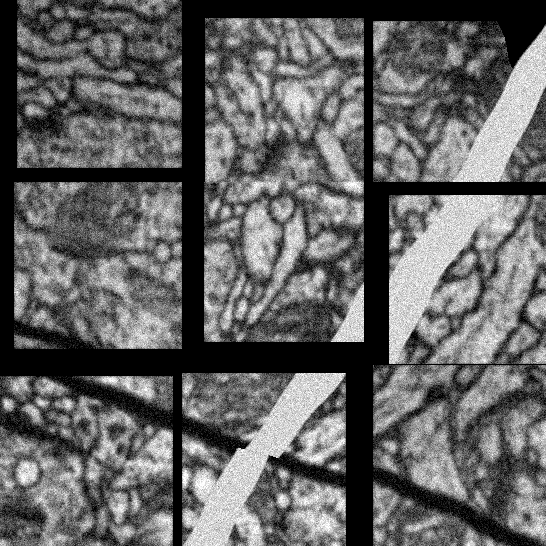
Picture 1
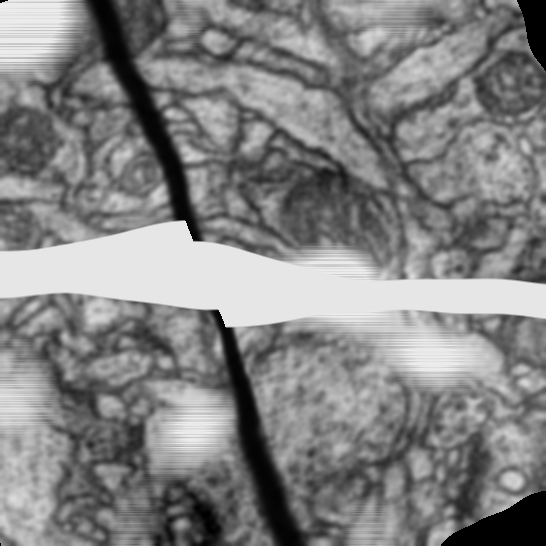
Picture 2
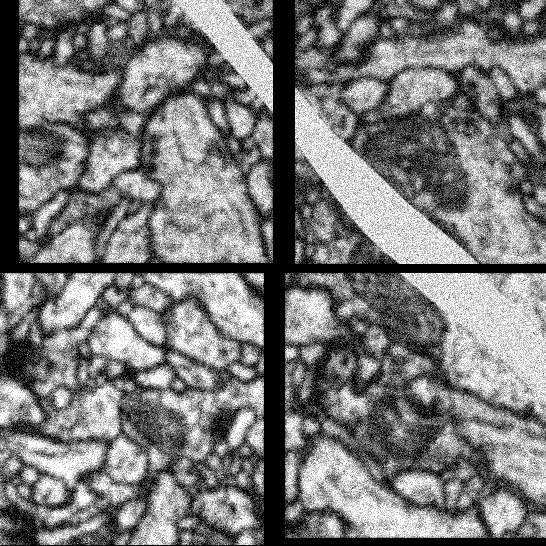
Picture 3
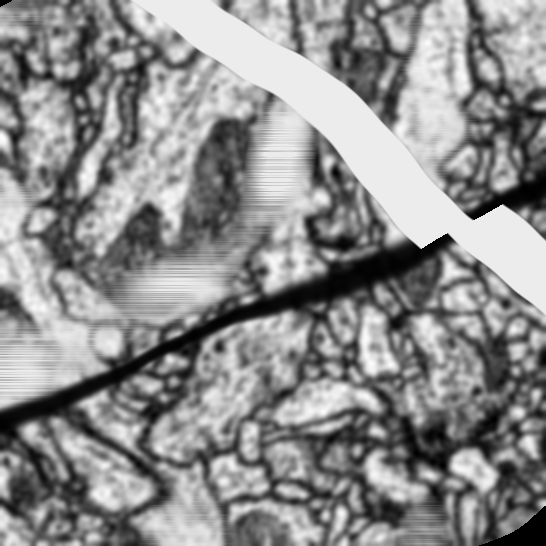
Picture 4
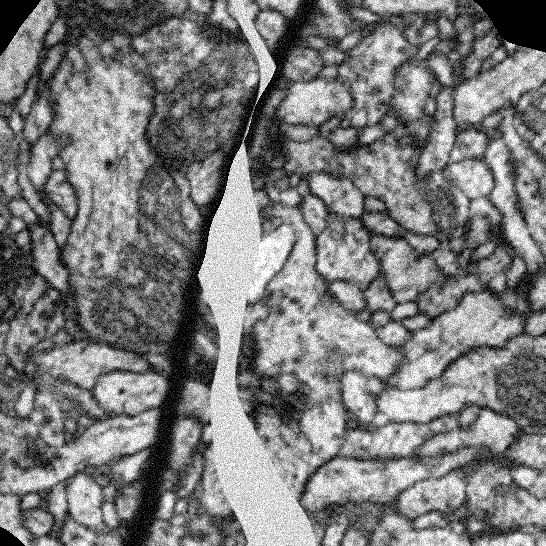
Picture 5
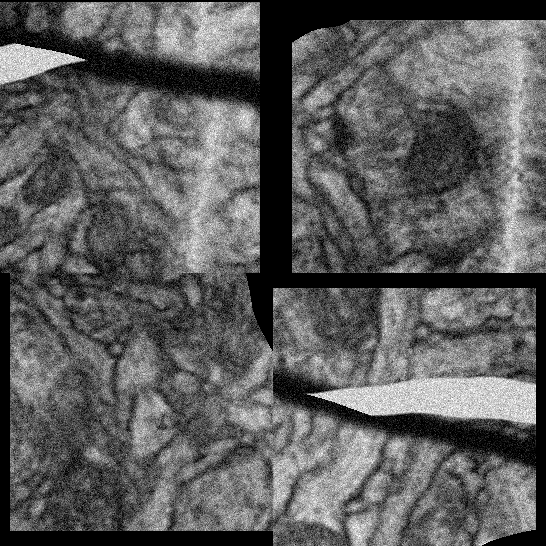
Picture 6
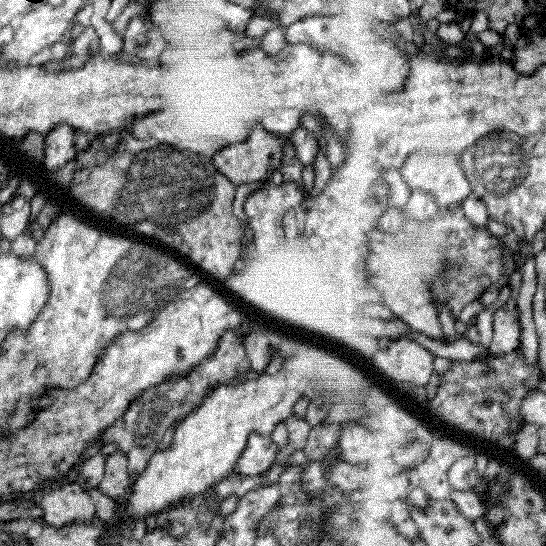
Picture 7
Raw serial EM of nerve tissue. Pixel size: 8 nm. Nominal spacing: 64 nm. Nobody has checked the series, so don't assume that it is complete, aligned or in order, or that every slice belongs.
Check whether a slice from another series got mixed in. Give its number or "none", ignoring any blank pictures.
none

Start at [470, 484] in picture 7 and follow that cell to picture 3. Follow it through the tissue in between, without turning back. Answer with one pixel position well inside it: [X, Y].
[72, 461]

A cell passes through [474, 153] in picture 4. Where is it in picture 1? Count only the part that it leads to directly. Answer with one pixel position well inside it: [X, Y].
[215, 145]

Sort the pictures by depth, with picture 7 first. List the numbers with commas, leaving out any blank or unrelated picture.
7, 4, 3, 5, 6, 1, 2

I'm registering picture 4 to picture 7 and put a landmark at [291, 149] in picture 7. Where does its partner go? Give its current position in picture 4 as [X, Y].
[152, 369]

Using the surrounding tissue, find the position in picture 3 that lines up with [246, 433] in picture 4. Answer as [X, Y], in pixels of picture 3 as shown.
[146, 184]

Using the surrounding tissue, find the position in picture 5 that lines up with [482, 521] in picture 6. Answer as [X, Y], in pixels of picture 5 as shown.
[458, 541]

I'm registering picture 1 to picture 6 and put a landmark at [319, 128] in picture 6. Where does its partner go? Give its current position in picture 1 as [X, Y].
[30, 104]

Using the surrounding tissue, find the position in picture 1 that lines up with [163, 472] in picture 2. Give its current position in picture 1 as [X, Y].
[103, 94]

